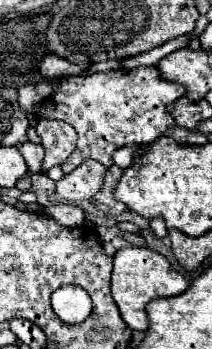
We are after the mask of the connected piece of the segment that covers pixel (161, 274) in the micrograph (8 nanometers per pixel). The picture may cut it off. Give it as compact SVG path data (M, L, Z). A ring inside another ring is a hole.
M130 247L120 249L114 255L114 271L112 271L112 297L120 309L122 319L128 323L134 331L146 331L148 329L148 315L146 305L160 297L176 297L182 295L188 289L188 283L184 275L180 275L166 257L160 253L146 249L146 247Z

